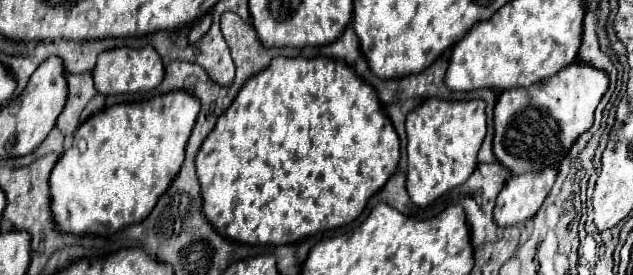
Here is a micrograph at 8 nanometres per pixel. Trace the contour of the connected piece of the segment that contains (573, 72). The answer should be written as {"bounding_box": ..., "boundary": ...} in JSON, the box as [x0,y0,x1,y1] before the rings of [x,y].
{"bounding_box":[493,62,609,174],"boundary":[[[573,62],[547,80],[501,92],[495,104],[493,154],[513,174],[559,166],[579,134],[593,124],[593,112],[609,88],[609,76],[583,62]]]}

